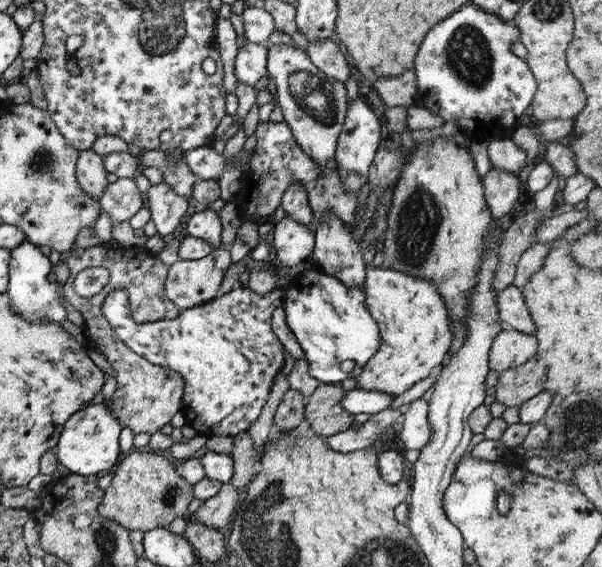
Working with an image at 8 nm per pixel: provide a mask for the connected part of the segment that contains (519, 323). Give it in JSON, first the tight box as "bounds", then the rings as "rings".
{"bounds":[496,284,535,335],"rings":[[[512,284],[500,289],[496,307],[503,326],[532,335],[535,329],[524,303],[522,289]]]}

